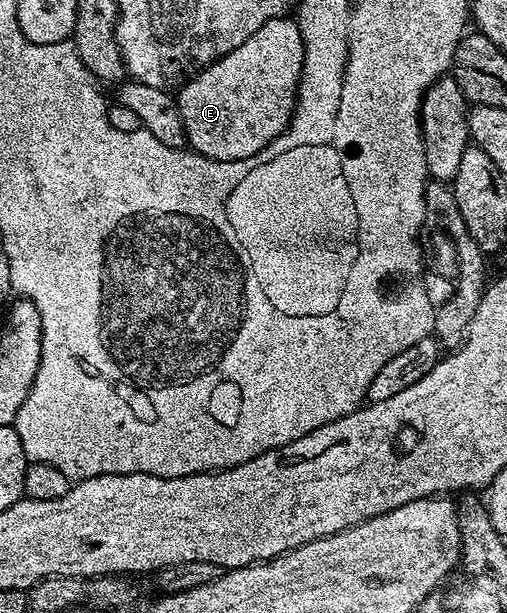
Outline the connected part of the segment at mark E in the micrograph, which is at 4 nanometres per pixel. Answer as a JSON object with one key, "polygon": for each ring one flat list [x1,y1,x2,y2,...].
{"polygon":[[281,16,280,18,272,18,272,22,264,22,264,26,260,26,260,30,256,30,256,34,252,34,252,38,246,39,241,46,236,46,236,50,232,50,232,54,220,57,215,64,209,64,207,68,196,73,191,80,186,81,181,88,177,89,176,99,180,118,184,122,187,145,209,160,243,160,244,158,252,158,252,154,260,154,260,150,264,150,264,146,271,144,280,134,284,134,290,124,294,105,298,102,298,84,302,80,303,66,304,42,300,38,297,19]]}

